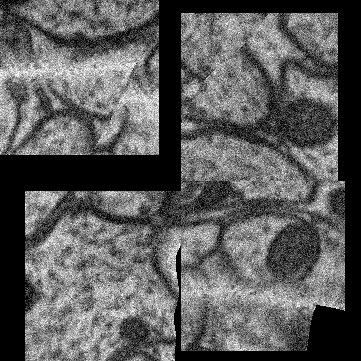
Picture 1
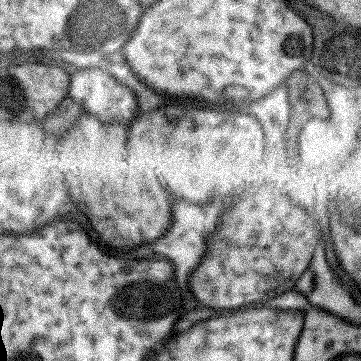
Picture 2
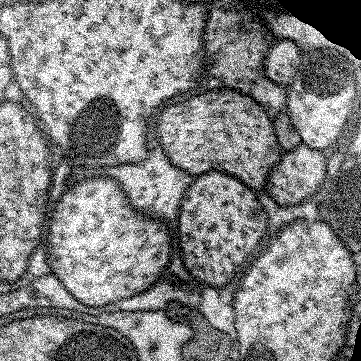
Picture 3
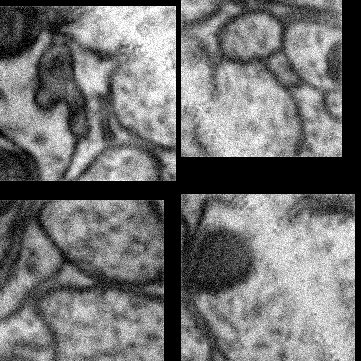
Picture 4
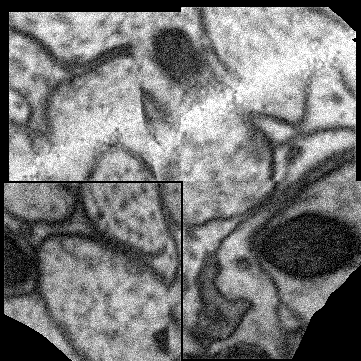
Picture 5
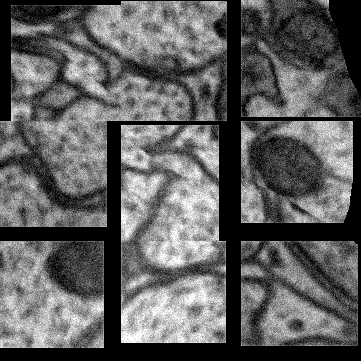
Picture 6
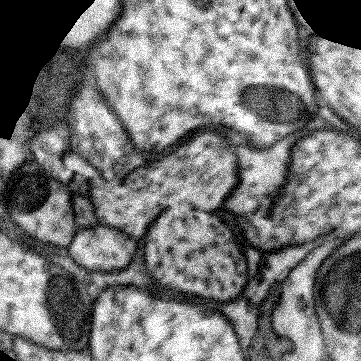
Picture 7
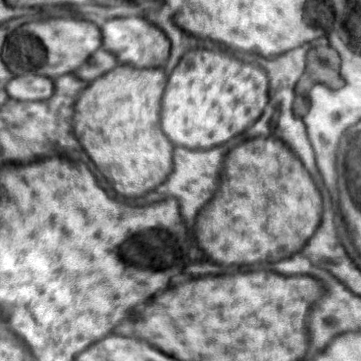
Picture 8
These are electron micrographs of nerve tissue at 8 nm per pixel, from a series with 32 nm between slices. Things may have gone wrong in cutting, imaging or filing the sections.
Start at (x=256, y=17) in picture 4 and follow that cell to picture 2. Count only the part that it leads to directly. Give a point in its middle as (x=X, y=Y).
(x=97, y=93)

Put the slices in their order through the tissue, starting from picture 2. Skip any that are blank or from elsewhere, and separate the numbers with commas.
2, 6, 5, 7, 1, 8, 3, 4

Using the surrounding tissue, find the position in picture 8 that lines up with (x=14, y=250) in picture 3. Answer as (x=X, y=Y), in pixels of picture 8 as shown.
(x=285, y=290)

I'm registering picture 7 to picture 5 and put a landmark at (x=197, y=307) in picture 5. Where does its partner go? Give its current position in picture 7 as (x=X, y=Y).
(x=251, y=332)

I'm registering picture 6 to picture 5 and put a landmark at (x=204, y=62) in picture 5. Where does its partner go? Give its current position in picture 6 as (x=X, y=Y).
(x=130, y=276)

